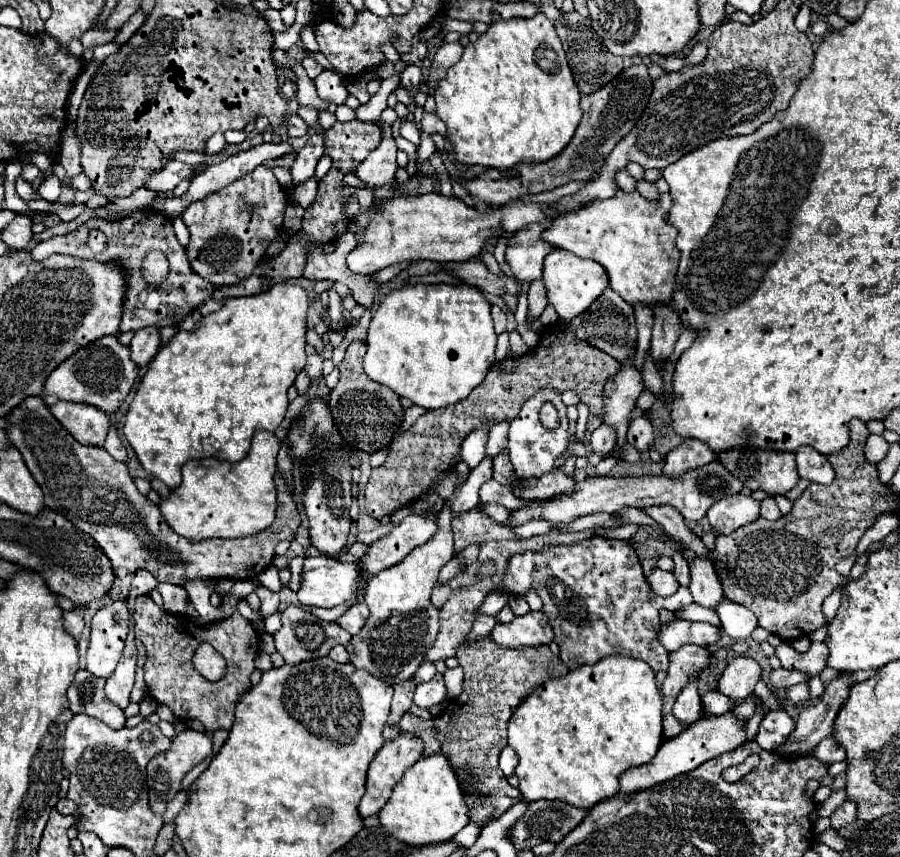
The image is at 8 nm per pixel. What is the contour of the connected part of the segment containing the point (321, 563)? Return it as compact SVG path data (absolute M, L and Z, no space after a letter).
M325 555L307 557L303 563L303 581L297 599L305 607L325 607L345 603L361 587L357 563L341 563Z

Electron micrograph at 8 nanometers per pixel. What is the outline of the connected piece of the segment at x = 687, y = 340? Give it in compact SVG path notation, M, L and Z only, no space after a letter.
M685 329L681 335L679 335L679 339L677 339L677 343L675 343L675 351L673 351L673 355L671 355L671 359L669 359L669 363L673 365L677 359L679 359L679 355L691 345L695 341L695 331L689 331L689 329Z

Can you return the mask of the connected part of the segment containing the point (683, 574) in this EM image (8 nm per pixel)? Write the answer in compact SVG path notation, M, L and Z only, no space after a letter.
M677 549L677 551L675 551L673 561L675 561L675 569L673 569L675 579L679 581L679 585L689 587L689 565L687 565L687 559L685 559L685 555L683 555L683 551L681 551L681 549Z

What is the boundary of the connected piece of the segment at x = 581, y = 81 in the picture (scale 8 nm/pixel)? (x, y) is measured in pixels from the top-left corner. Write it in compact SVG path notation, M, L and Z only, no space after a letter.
M577 11L561 13L553 25L555 25L557 35L563 43L563 49L567 53L567 61L569 61L569 67L573 71L575 83L583 95L601 89L603 85L607 85L613 77L617 77L623 71L623 59L615 57L615 55L611 55L611 51L607 51L601 37L597 35L597 31Z

